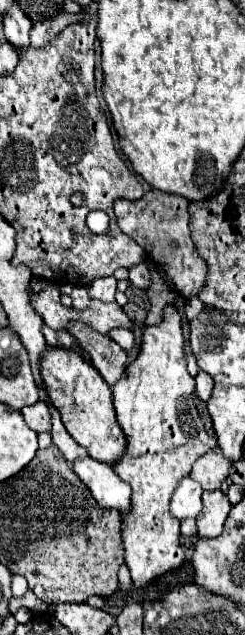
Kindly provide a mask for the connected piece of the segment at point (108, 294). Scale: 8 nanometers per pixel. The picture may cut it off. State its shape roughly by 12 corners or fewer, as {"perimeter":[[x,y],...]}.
{"perimeter":[[103,277],[89,285],[89,297],[115,301],[117,279]]}

